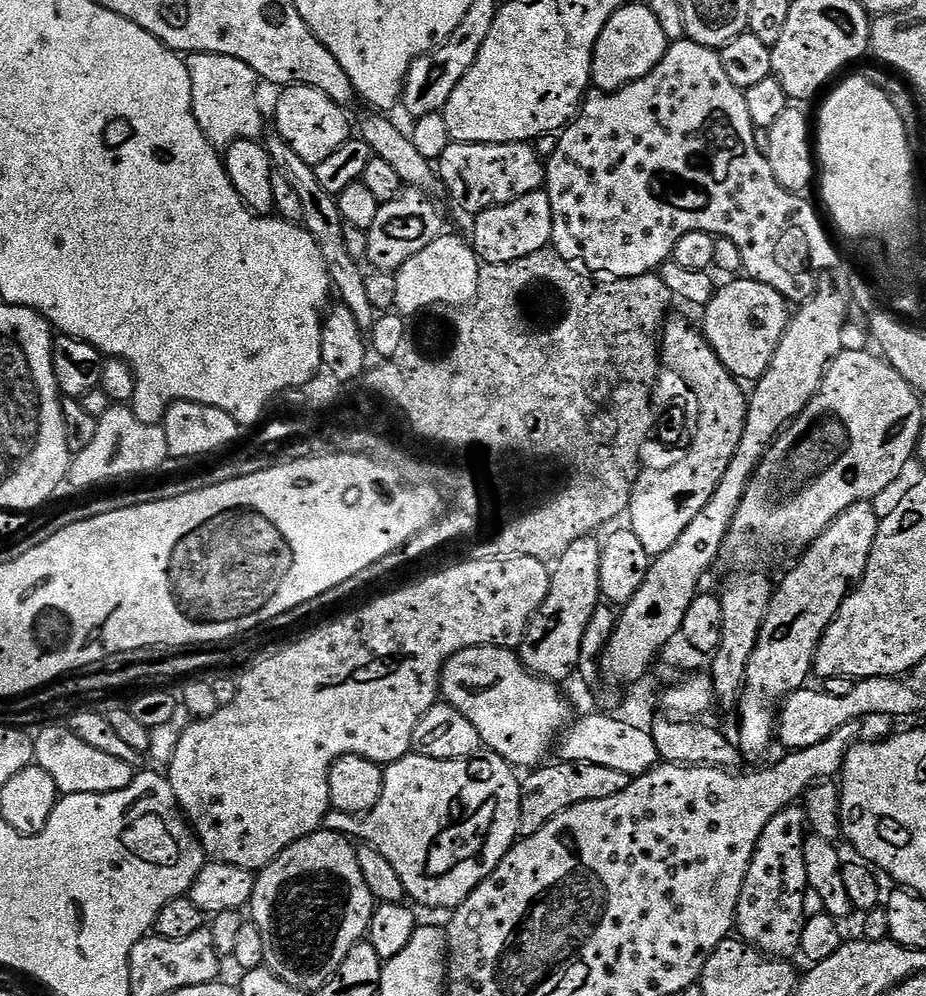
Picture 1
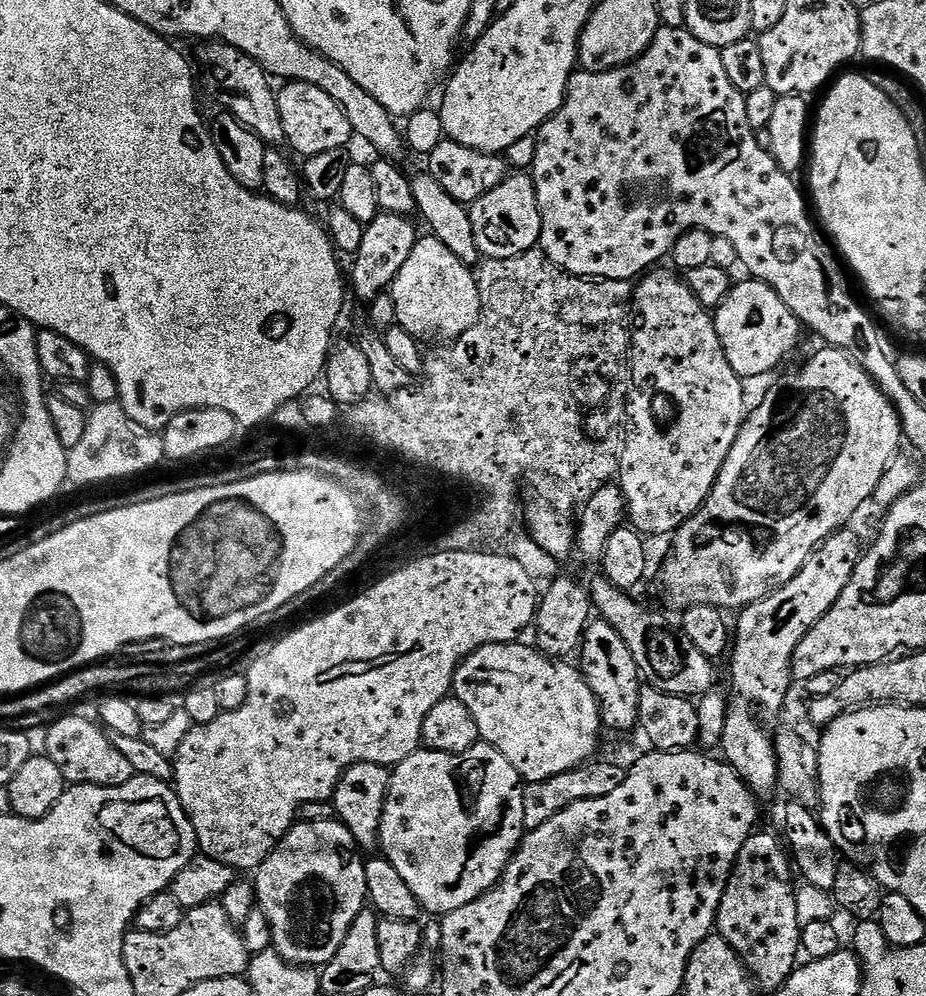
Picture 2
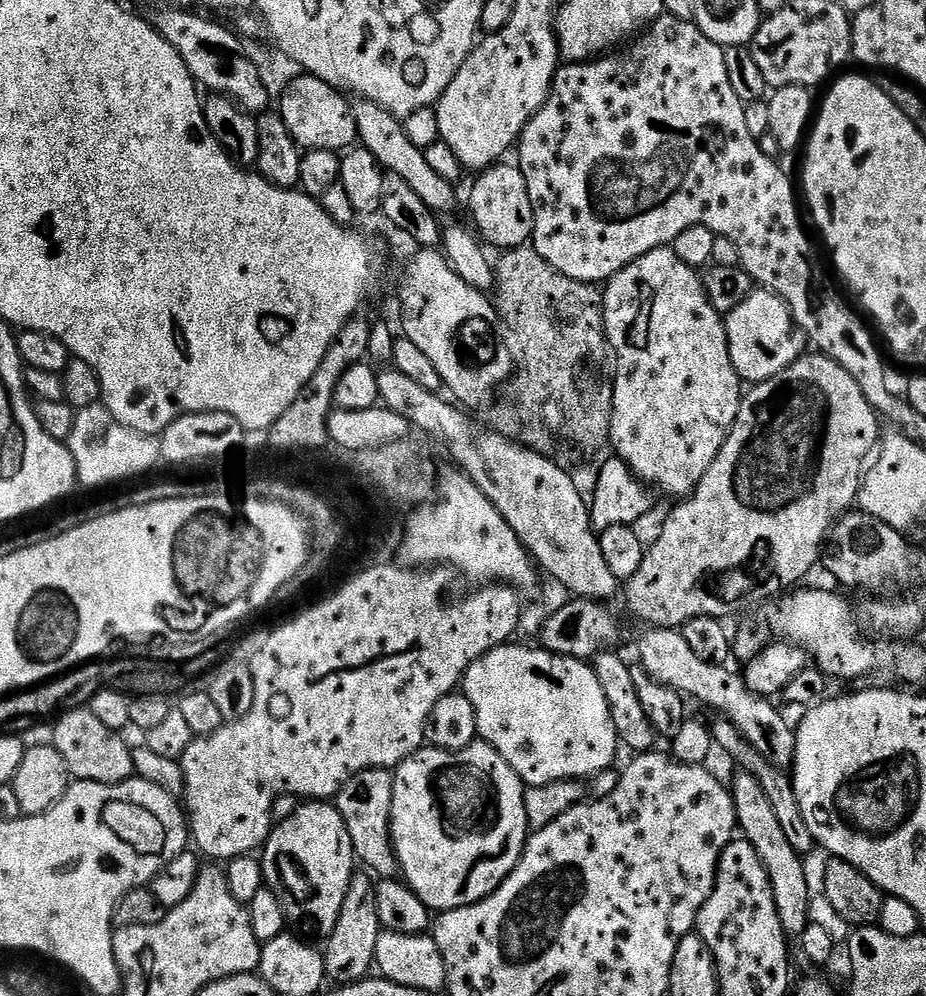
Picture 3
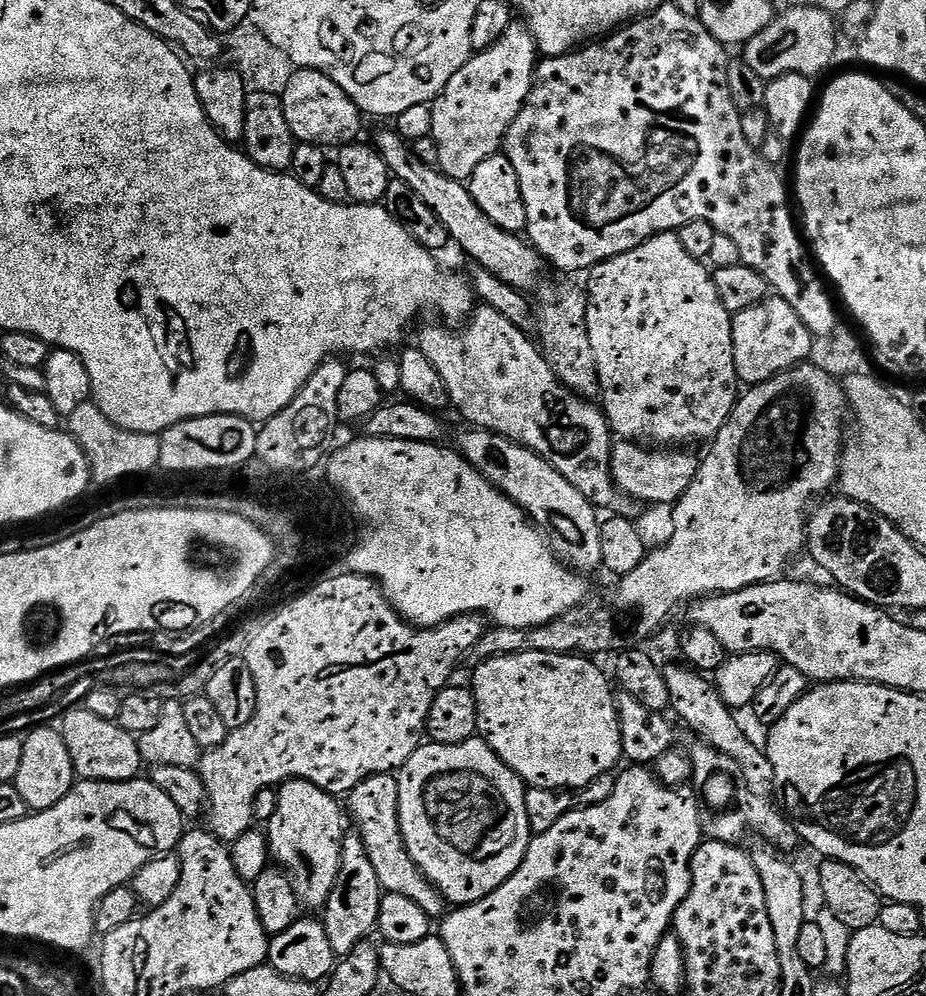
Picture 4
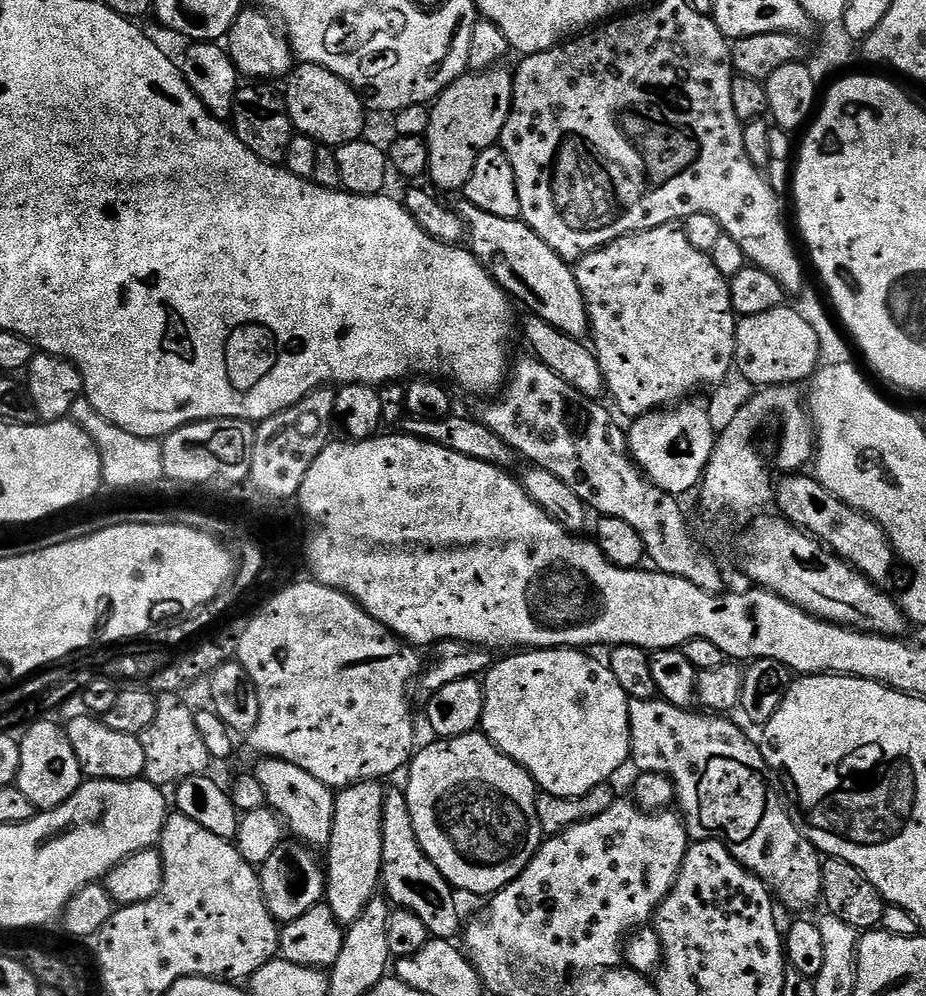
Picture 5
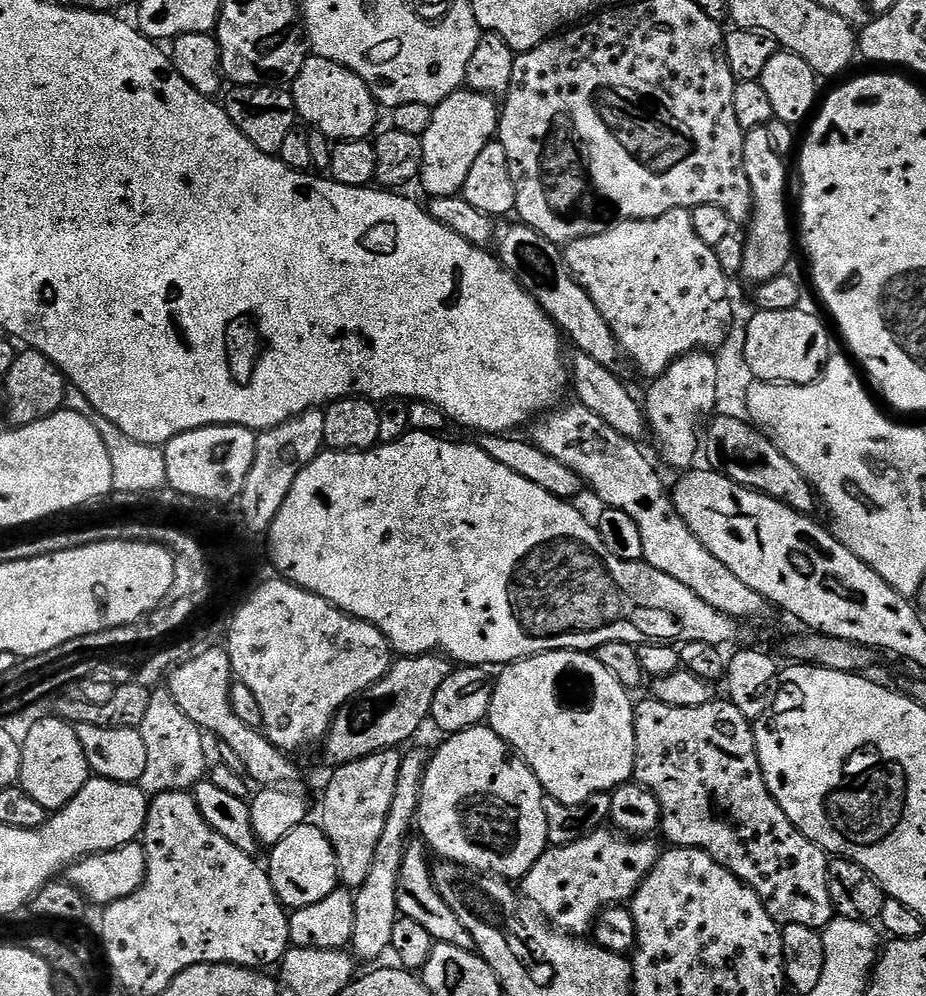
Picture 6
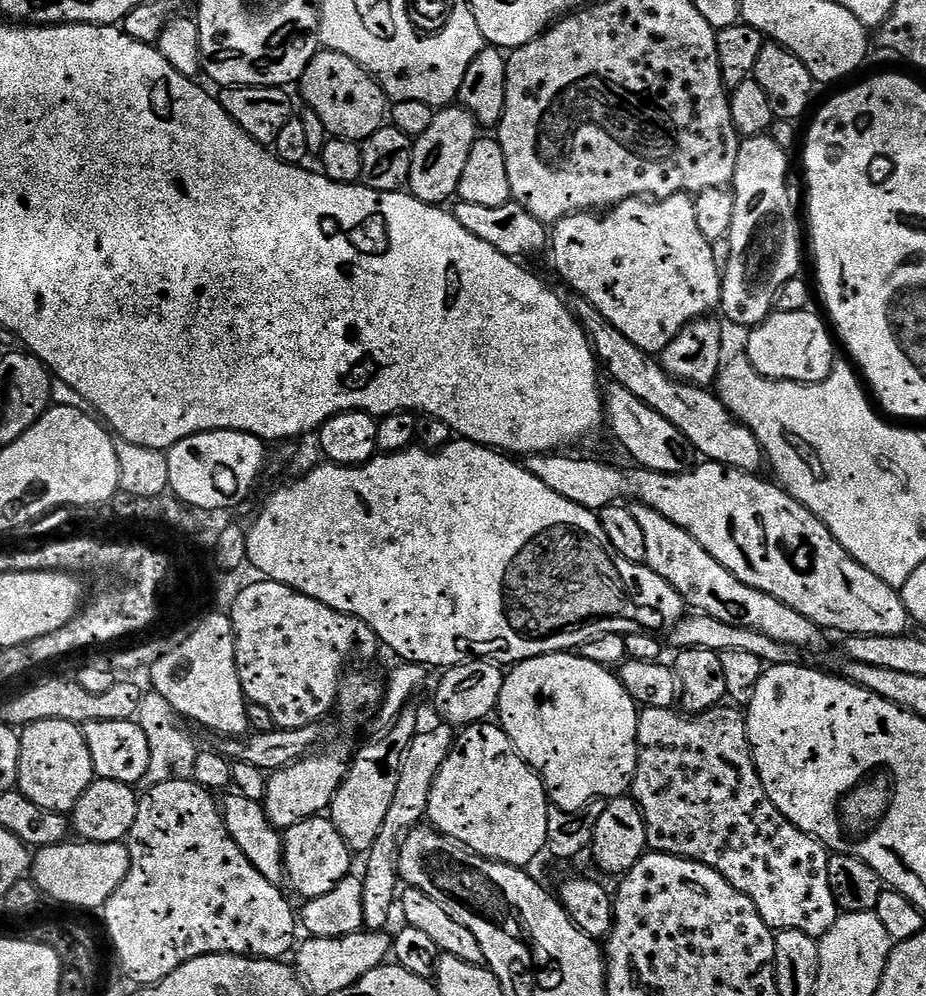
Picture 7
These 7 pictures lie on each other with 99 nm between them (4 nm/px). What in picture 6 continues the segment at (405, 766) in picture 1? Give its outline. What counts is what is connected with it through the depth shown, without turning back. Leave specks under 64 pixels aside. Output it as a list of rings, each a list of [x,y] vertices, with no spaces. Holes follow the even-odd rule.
[[[477,726],[467,728],[461,732],[453,732],[447,737],[448,740],[435,753],[431,753],[428,769],[422,782],[420,791],[420,805],[418,806],[418,832],[421,832],[423,843],[427,845],[433,853],[437,852],[440,860],[449,860],[455,864],[461,864],[464,868],[471,868],[473,872],[483,872],[489,876],[498,876],[509,882],[523,881],[525,874],[538,862],[538,858],[549,847],[548,835],[546,834],[546,810],[544,809],[544,787],[538,782],[538,778],[528,769],[528,763],[521,760],[508,743],[504,741],[499,734],[487,726]]]

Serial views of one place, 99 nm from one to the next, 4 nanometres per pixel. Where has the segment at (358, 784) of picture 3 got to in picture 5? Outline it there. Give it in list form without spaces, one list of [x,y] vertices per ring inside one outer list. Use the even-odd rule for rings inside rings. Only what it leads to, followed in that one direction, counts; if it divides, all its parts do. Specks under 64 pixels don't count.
[[[385,791],[384,809],[382,810],[382,866],[384,874],[382,877],[382,888],[386,893],[387,899],[396,908],[410,910],[410,914],[418,914],[422,918],[422,923],[426,925],[429,937],[438,940],[452,940],[459,937],[462,932],[462,920],[460,924],[460,908],[456,905],[457,893],[454,891],[448,879],[426,858],[422,846],[418,842],[418,834],[414,834],[414,822],[410,818],[410,806],[408,805],[407,795],[403,791]]]

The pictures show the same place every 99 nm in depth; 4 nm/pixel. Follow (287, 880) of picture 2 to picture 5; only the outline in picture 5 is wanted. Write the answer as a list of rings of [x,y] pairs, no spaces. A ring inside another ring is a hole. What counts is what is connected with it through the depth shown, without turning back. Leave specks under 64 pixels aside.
[[[264,758],[261,764],[254,768],[254,775],[262,784],[267,800],[267,807],[271,808],[284,821],[287,831],[292,832],[297,841],[309,846],[327,846],[330,842],[330,830],[334,822],[334,806],[336,798],[333,789],[326,787],[314,774],[306,774],[302,766],[294,766],[294,762]]]

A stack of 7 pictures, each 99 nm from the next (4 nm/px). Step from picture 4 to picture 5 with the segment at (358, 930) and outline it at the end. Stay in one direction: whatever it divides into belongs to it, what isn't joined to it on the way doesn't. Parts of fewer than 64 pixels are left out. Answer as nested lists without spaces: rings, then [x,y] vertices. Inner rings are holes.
[[[363,780],[349,788],[339,789],[335,793],[334,822],[330,830],[330,842],[326,846],[326,903],[334,918],[342,926],[353,924],[366,910],[370,901],[377,899],[382,884],[384,867],[382,866],[382,810],[384,809],[385,785],[380,780]]]

